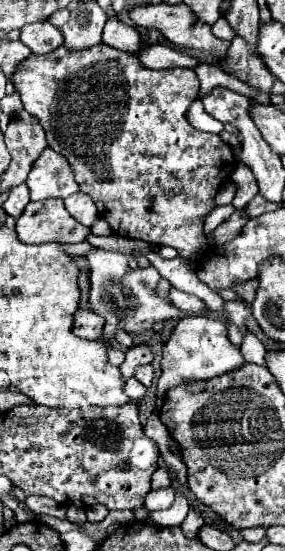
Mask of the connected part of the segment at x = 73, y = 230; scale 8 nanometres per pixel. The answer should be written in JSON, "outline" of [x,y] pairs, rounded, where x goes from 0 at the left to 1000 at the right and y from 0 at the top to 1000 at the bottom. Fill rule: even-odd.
{"outline":[[[161,361],[98,368],[56,397],[56,423],[77,441],[281,441],[316,423],[232,387],[218,361]]]}

